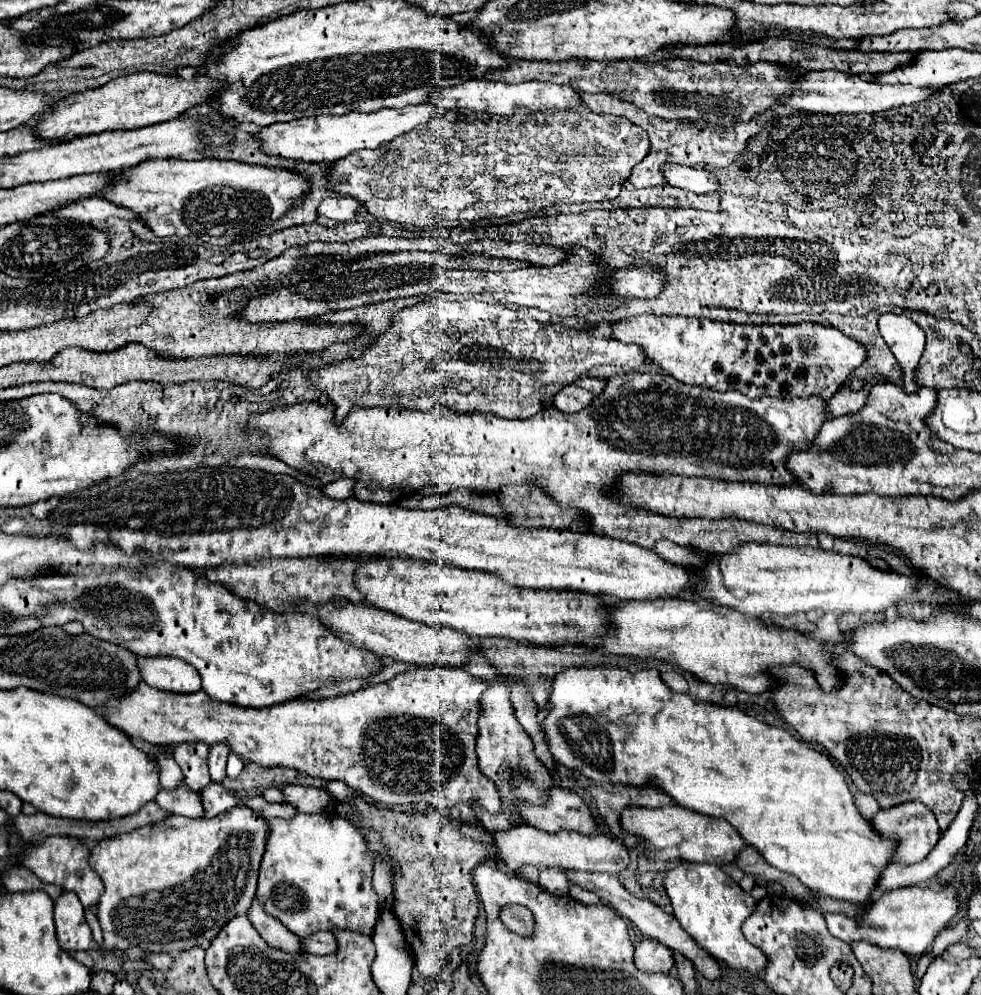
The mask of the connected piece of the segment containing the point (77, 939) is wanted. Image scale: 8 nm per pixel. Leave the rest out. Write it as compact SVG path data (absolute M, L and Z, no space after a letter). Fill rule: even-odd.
M62 892L54 900L54 922L58 944L66 952L90 950L94 946L90 926L84 920L84 906L74 892Z

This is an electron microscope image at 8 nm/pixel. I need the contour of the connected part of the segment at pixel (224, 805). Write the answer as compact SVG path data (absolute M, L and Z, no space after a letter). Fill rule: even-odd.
M210 782L204 790L202 790L202 804L204 804L204 812L206 818L214 818L230 808L234 808L240 802L238 796L234 796L230 790L226 790L222 784L218 782Z

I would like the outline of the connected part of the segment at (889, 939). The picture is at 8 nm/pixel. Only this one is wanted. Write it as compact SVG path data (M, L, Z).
M912 886L912 888L898 888L898 890L894 890L894 892L884 892L880 898L876 898L876 900L872 900L872 902L868 904L868 912L864 912L860 918L851 920L851 918L842 914L828 913L825 915L825 920L830 934L836 936L836 938L840 938L840 940L844 940L844 942L858 942L858 940L864 940L864 942L870 942L870 944L880 946L880 948L896 948L896 950L900 950L900 952L904 952L904 954L916 958L916 956L922 954L922 950L926 950L926 948L932 944L932 940L936 938L936 934L938 934L940 930L944 930L944 926L952 920L952 916L956 914L956 910L958 910L958 900L956 900L956 892L954 892L954 888L948 888L948 886L946 886L946 888L938 888L938 890L936 890L936 888L920 888L920 886Z

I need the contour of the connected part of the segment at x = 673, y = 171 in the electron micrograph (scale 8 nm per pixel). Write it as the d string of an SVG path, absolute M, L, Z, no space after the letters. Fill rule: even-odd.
M666 162L662 164L662 174L670 186L678 186L696 194L708 194L718 190L716 176L712 172L706 172L704 168L690 168Z

